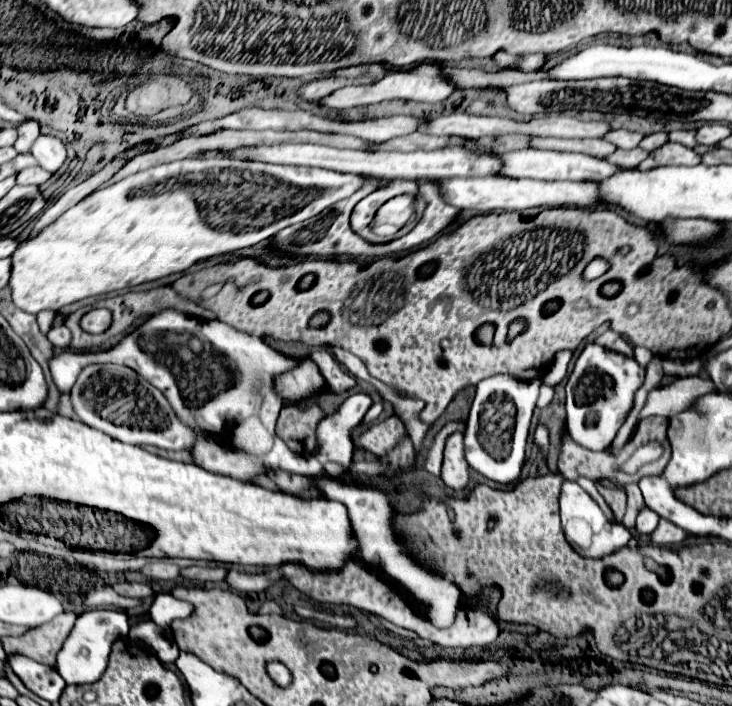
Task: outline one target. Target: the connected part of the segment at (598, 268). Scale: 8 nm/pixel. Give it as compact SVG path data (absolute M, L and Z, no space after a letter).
M594 259L594 261L592 261L588 267L586 267L584 277L586 277L586 279L594 279L594 277L602 275L606 269L608 269L608 263L606 263L604 259Z

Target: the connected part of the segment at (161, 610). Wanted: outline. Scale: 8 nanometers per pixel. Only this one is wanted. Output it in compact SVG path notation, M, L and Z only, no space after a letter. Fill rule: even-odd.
M160 593L154 597L152 601L152 609L150 609L150 617L156 625L160 625L162 629L166 629L170 625L172 619L178 617L188 617L192 613L192 605L172 599L170 593Z

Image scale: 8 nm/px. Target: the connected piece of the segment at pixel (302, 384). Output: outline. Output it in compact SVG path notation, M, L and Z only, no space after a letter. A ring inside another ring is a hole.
M300 357L300 363L286 373L274 377L274 391L284 403L298 403L302 399L322 393L326 381L318 365L310 357Z

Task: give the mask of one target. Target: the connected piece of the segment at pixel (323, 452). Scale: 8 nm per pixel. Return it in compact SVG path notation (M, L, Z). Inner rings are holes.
M350 395L334 413L326 415L316 427L316 459L324 465L328 461L340 461L348 467L352 461L352 429L360 425L364 413L370 407L370 395Z

